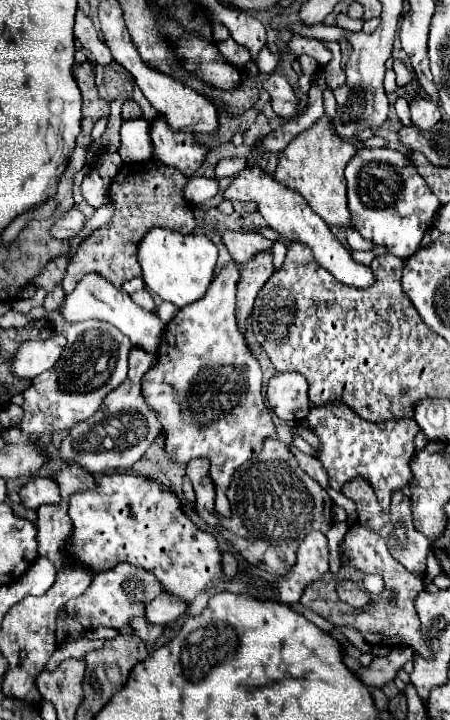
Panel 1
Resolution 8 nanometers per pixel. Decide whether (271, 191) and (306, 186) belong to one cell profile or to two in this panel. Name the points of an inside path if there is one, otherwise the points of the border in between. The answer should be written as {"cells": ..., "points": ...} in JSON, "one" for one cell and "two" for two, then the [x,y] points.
{"cells":"two","points":[[273,176],[280,185],[295,191],[295,194],[301,195],[301,198],[304,198],[305,202],[312,208],[312,211],[330,226]]}

